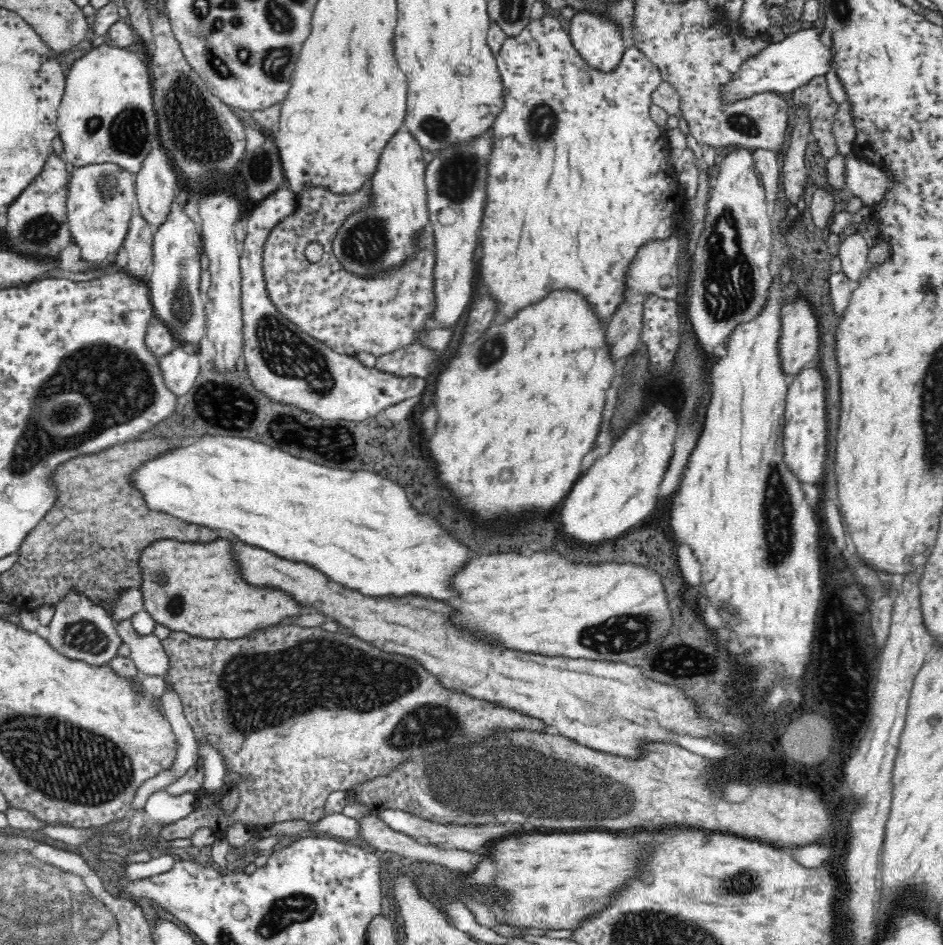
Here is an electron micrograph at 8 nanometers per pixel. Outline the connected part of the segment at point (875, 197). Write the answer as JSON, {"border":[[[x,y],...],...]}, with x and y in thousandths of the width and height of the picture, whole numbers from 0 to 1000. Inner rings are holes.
{"border":[[[906,161],[897,164],[897,198],[911,207],[920,218],[932,217],[942,203],[948,201],[950,187],[946,181],[937,181]]]}

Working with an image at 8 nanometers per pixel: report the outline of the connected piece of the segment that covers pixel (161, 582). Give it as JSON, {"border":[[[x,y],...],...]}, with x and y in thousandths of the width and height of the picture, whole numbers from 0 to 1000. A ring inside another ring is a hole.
{"border":[[[242,565],[235,570],[221,575],[178,570],[163,574],[154,582],[150,588],[153,646],[161,651],[166,660],[172,660],[181,668],[195,668],[212,675],[248,677],[277,670],[278,667],[291,662],[308,660],[310,654],[316,654],[327,646],[327,641],[314,637],[301,624],[293,624],[288,620],[265,620],[259,614],[257,601],[248,588],[248,570],[251,569]]]}

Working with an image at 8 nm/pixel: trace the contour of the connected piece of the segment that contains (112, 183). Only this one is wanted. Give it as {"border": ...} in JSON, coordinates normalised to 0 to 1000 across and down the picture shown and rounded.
{"border":[[[121,171],[78,176],[71,199],[70,234],[76,252],[81,252],[85,260],[89,277],[104,281],[130,261],[145,214],[140,186],[136,179]]]}

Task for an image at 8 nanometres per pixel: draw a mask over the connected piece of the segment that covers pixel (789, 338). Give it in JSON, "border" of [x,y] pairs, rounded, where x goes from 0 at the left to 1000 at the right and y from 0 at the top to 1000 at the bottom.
{"border":[[[846,313],[840,323],[840,328],[829,335],[828,379],[834,398],[845,397],[850,390],[861,385],[870,370],[870,341],[857,316]]]}

